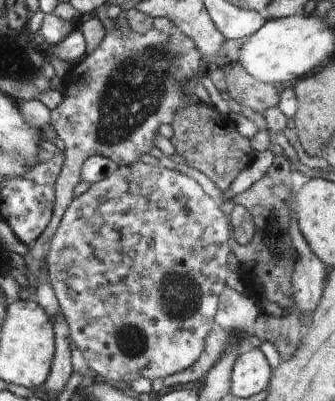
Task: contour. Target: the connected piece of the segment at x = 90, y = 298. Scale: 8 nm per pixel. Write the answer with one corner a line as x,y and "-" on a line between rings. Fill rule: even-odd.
137,161
135,164
118,166
107,177
95,182
85,193
76,197
56,229
50,241
47,256
47,273
54,293
58,298
62,314
70,327
70,338
83,354
89,367
97,377
114,384
129,385
139,377
163,379
171,374
190,368
198,360
206,347
206,339
213,329
217,318
218,305
221,303
222,291
227,279
227,257
229,257
229,221
211,199
209,193
199,185
195,178
189,179
177,170
162,168
158,164
146,164

